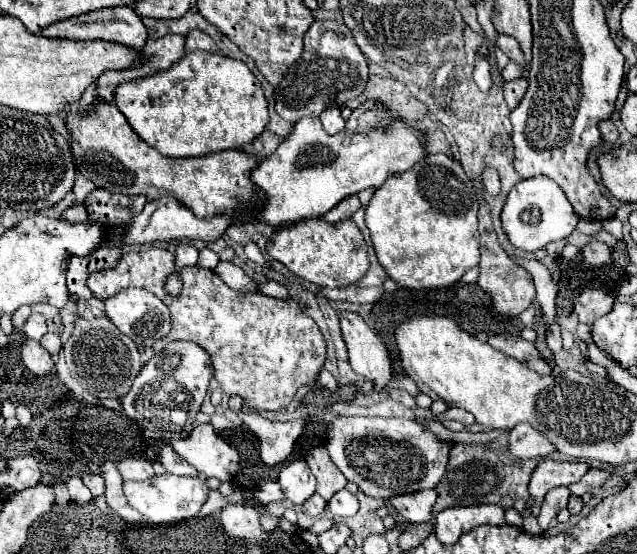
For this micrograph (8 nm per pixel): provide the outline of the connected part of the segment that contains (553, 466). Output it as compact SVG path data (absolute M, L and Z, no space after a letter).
M541 461L531 477L529 483L529 493L535 499L535 504L532 507L534 516L539 515L541 508L541 499L545 497L545 493L557 485L571 485L575 481L579 481L585 473L589 471L587 463L575 463L575 461Z

